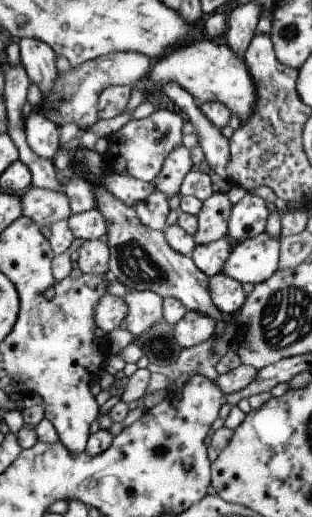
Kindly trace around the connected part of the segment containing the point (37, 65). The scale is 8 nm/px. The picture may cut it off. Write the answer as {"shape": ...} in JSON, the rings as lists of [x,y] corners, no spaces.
{"shape":[[[22,38],[18,41],[19,61],[30,83],[38,87],[42,96],[46,96],[57,80],[54,67],[55,53],[49,45],[34,38]]]}

